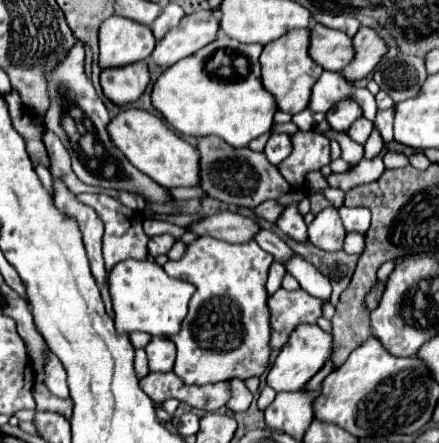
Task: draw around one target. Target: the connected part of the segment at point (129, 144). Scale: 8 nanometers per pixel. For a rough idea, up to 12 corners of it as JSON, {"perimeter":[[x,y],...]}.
{"perimeter":[[145,109],[107,133],[161,187],[197,187],[199,153]]}

